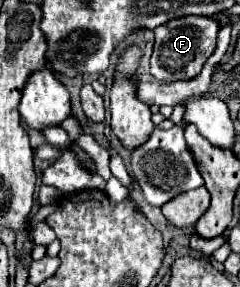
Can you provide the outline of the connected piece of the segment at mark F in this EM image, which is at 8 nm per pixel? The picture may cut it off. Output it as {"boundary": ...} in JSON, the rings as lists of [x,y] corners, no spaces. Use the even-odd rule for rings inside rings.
{"boundary":[[[187,16],[167,22],[155,30],[155,48],[151,56],[151,74],[159,82],[191,80],[199,76],[205,60],[215,50],[215,40],[219,32],[219,22],[207,16]]]}

